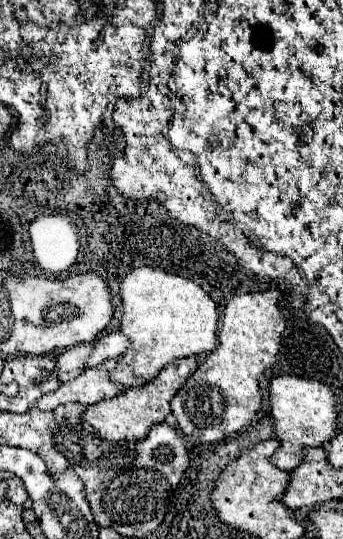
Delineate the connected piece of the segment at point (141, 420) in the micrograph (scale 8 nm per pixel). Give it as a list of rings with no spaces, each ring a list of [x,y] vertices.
[[[196,358],[176,360],[176,362],[168,364],[168,366],[164,366],[158,372],[158,376],[154,380],[150,380],[146,386],[126,388],[124,392],[116,394],[114,398],[96,402],[92,406],[86,406],[86,412],[82,414],[82,420],[88,422],[96,430],[96,434],[102,440],[108,440],[108,442],[144,440],[148,436],[152,424],[162,422],[170,414],[170,400],[182,388],[182,384],[192,376],[192,372],[196,370],[196,366],[198,366]]]

